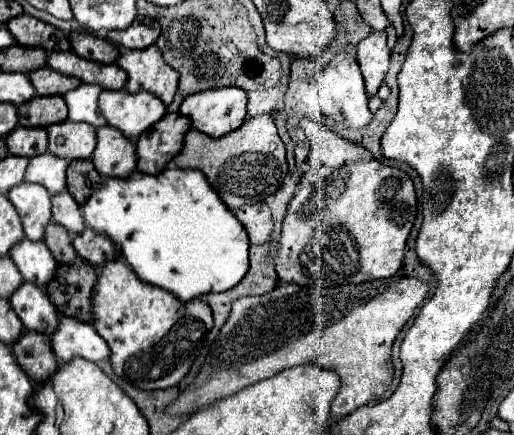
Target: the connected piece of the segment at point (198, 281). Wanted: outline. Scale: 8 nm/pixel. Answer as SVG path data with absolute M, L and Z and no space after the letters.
M166 168L158 176L146 176L136 170L128 178L106 178L102 188L86 200L82 212L86 224L94 232L104 232L114 244L118 244L126 262L134 268L140 280L172 292L182 302L210 292L226 292L248 272L248 234L198 170Z

